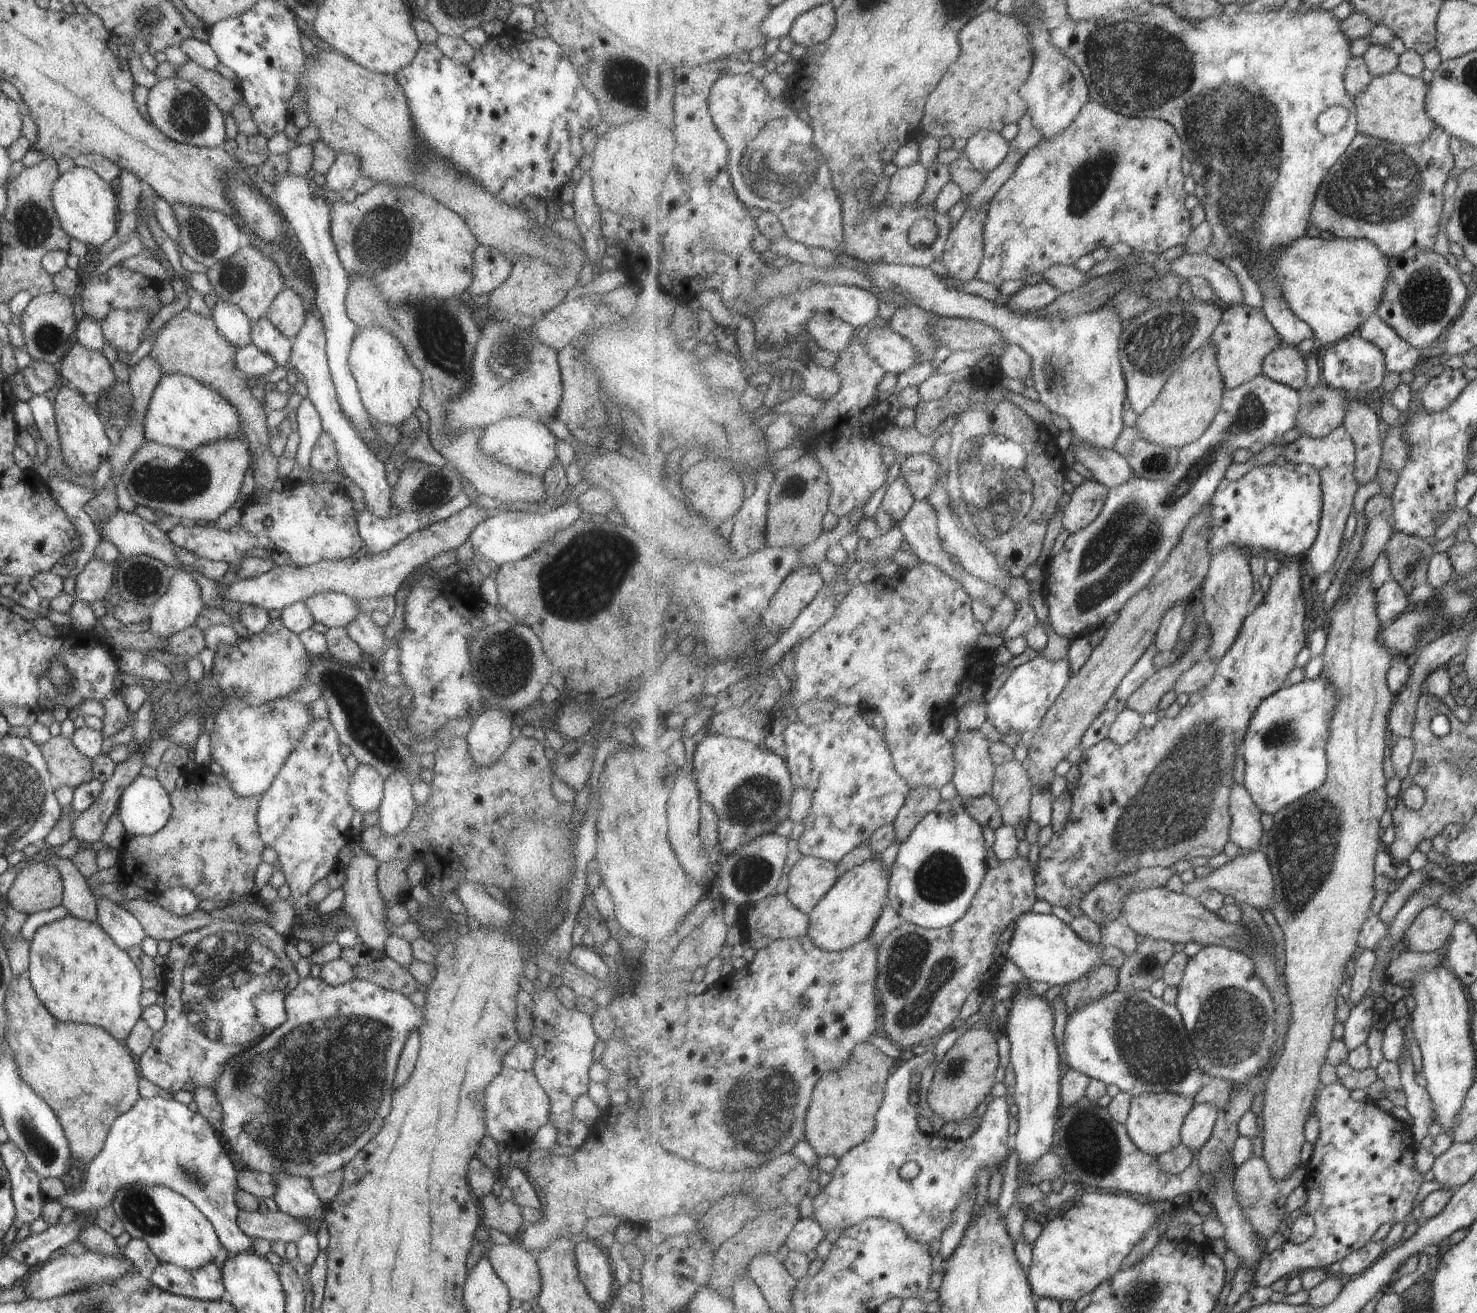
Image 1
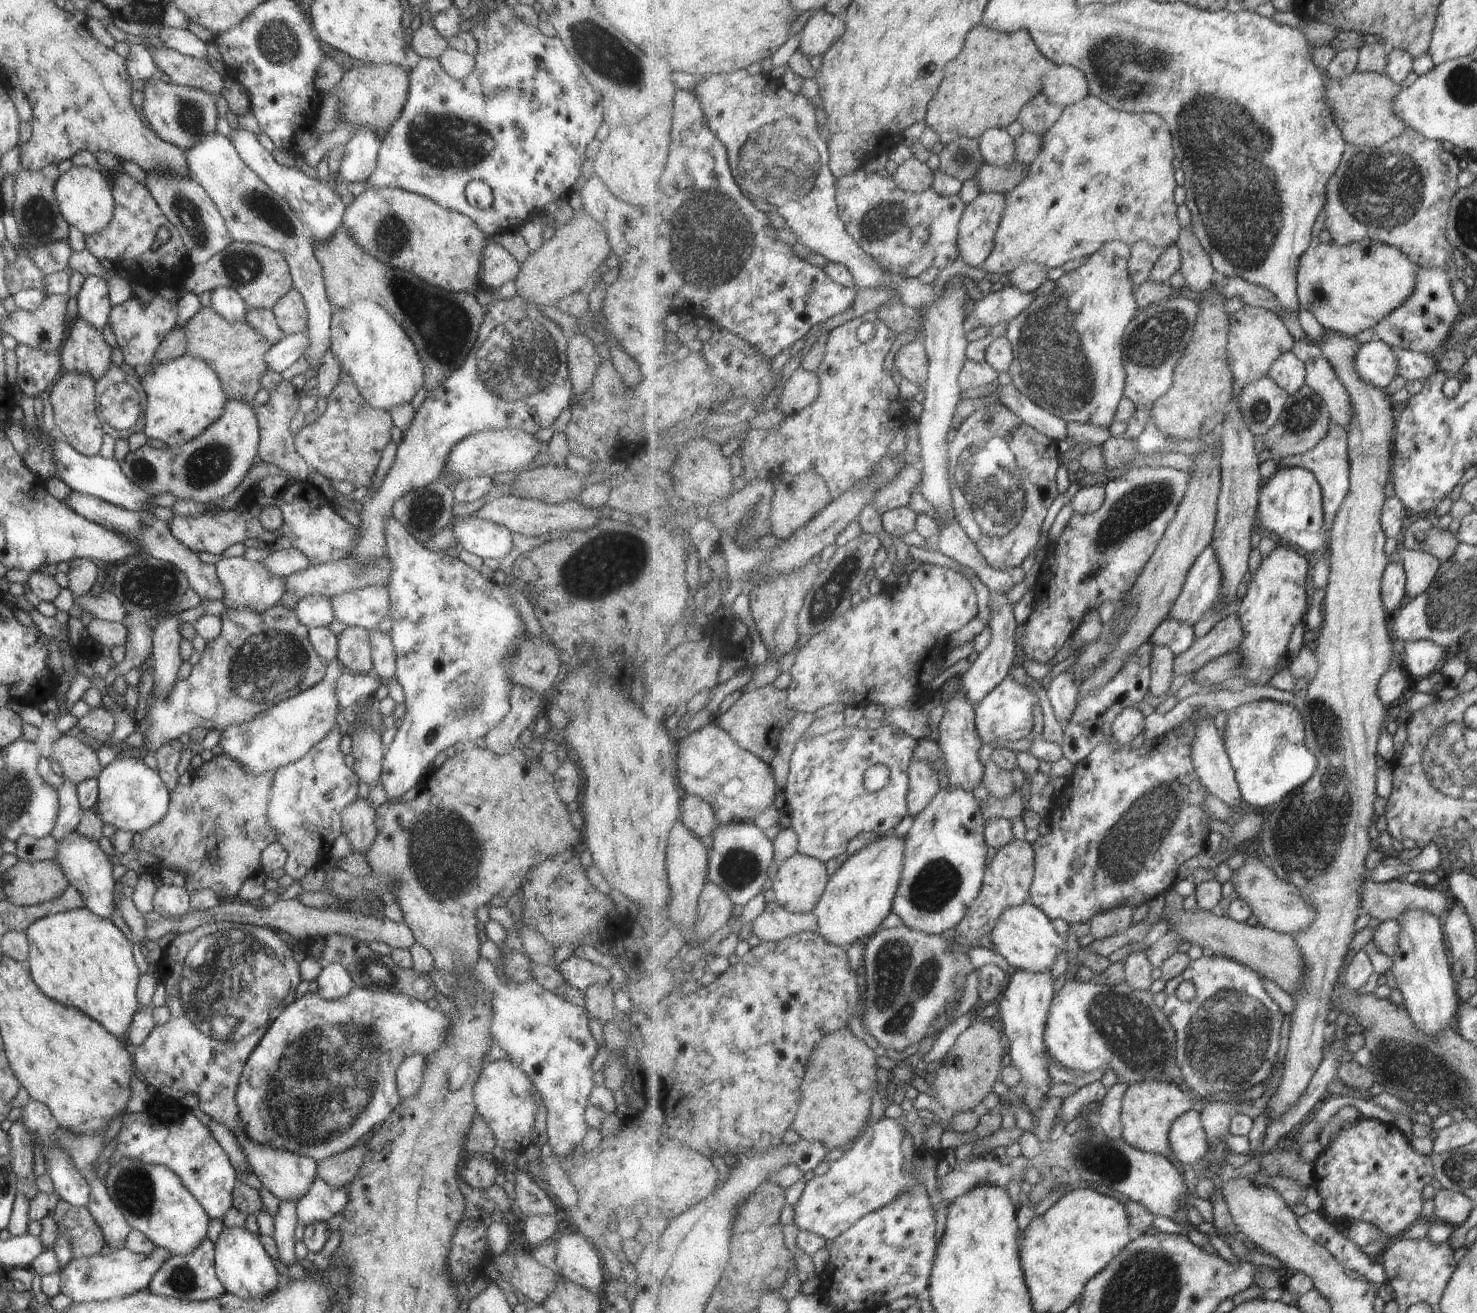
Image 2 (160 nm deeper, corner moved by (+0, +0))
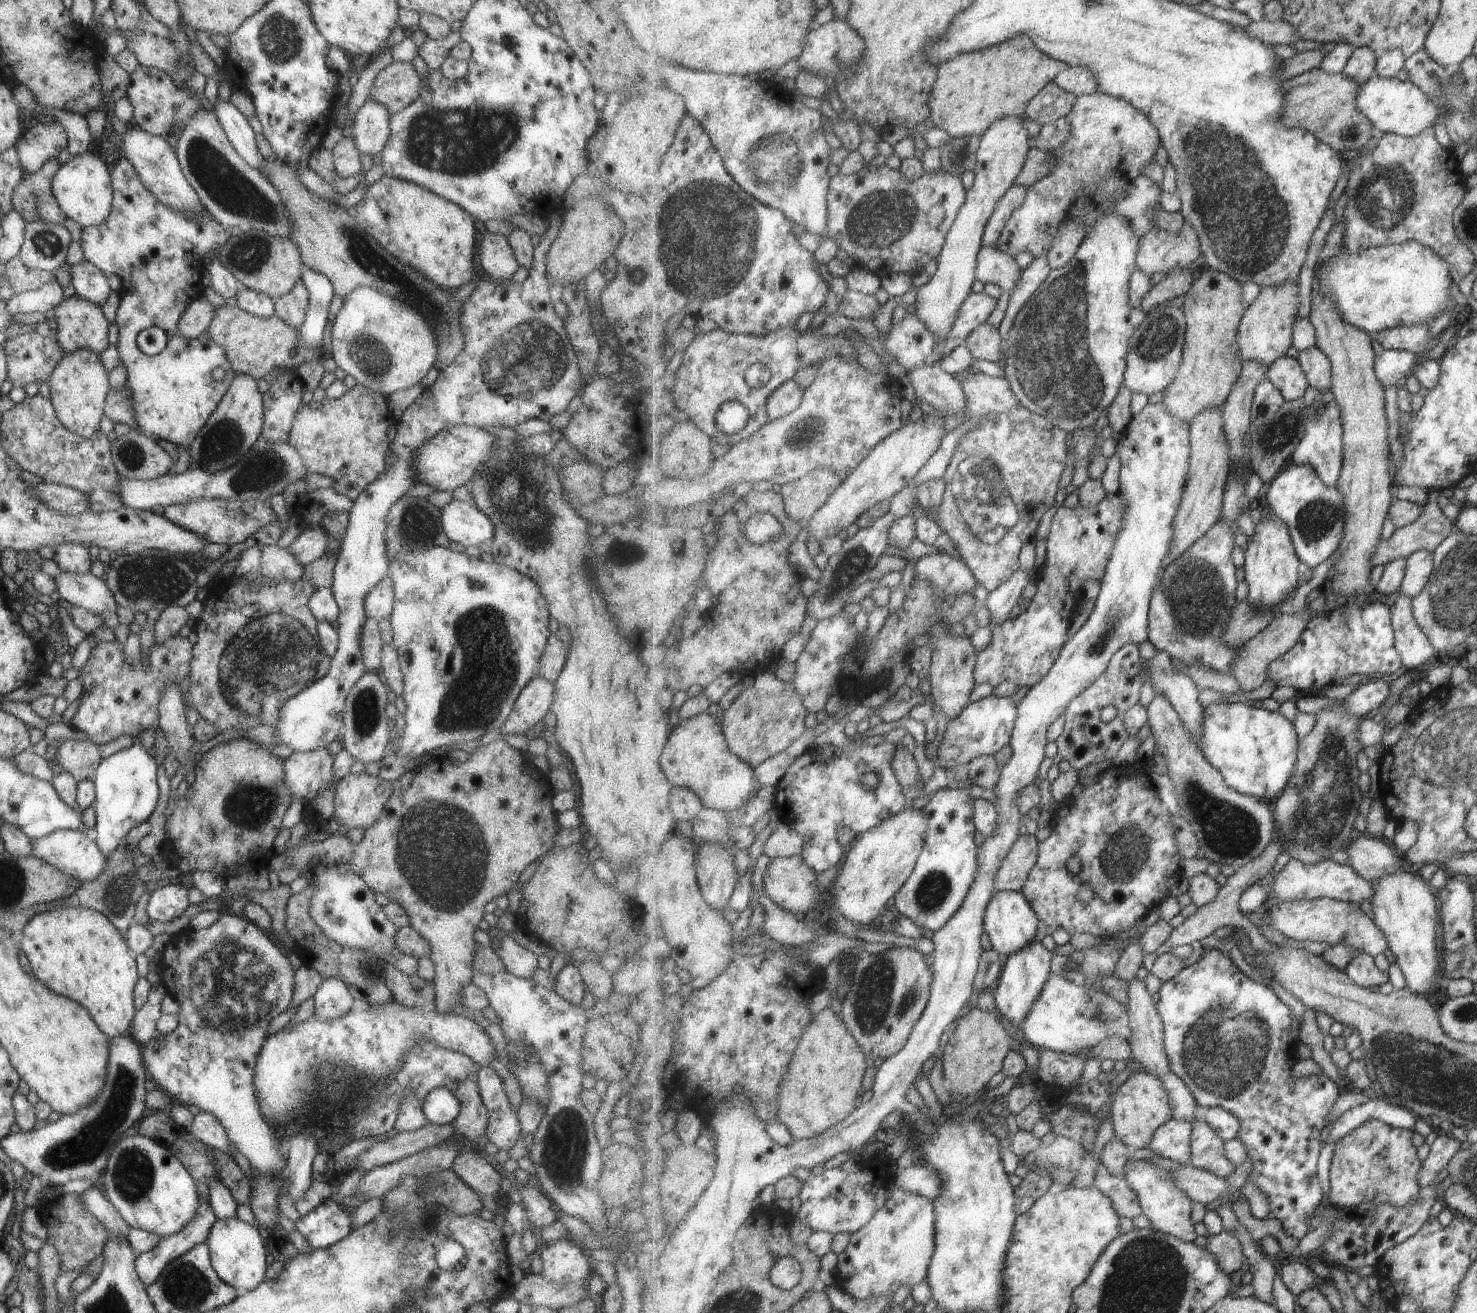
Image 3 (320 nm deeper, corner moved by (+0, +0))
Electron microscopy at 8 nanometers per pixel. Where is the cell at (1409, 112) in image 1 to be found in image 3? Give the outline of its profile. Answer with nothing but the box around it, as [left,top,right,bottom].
[1282,67,1379,156]

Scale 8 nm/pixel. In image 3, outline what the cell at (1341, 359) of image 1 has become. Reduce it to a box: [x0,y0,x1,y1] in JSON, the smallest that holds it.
[1374,350,1420,386]

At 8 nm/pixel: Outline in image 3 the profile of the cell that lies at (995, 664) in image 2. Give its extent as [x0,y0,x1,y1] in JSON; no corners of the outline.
[982,570,1030,626]

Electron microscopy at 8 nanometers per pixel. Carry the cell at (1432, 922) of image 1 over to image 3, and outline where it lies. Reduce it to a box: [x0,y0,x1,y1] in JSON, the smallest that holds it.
[1269,899,1388,957]

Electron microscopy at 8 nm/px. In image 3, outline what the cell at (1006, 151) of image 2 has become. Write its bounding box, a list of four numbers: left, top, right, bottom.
[915,116,1031,341]

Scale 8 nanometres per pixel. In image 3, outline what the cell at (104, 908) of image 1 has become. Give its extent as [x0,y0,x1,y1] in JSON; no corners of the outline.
[29,829,107,882]

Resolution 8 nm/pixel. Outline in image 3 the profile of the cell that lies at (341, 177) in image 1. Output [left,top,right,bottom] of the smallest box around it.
[352,100,389,156]

